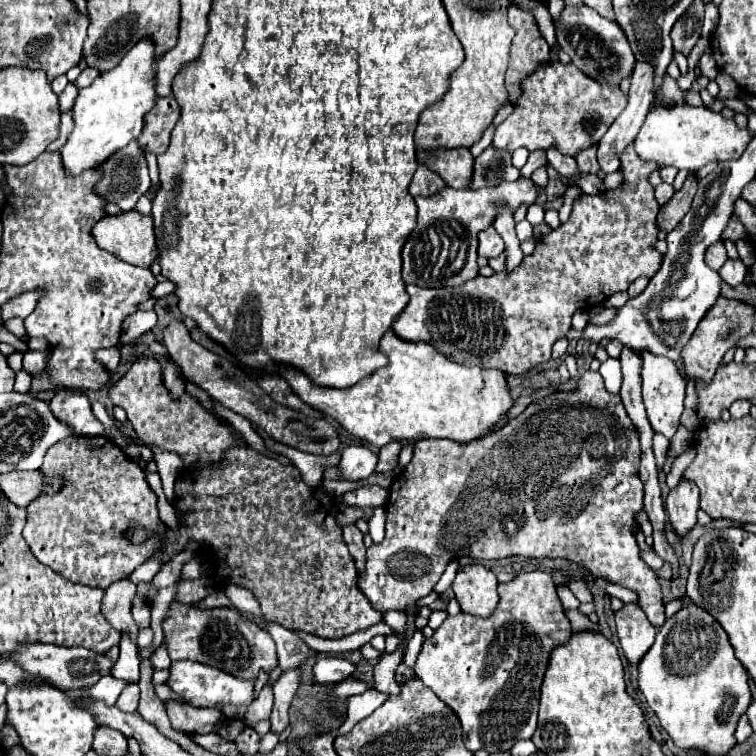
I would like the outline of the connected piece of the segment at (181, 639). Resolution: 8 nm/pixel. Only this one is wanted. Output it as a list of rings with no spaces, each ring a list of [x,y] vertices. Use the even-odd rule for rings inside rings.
[[[171,603],[169,617],[163,621],[163,635],[173,661],[193,659],[233,677],[257,679],[259,671],[271,673],[277,667],[277,649],[269,633],[233,609],[197,609],[193,605]]]

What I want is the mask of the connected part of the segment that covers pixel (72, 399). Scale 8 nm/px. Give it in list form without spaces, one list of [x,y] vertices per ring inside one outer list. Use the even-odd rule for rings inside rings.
[[[59,389],[57,395],[49,403],[49,411],[61,419],[65,425],[73,427],[73,435],[97,437],[103,435],[103,425],[91,413],[89,399],[81,391]]]

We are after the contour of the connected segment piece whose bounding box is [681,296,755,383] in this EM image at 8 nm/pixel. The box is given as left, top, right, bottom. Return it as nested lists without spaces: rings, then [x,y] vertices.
[[[720,296],[717,303],[709,309],[709,313],[703,317],[701,325],[695,329],[693,337],[689,339],[689,345],[685,345],[685,349],[681,351],[681,359],[683,359],[687,379],[691,379],[695,383],[697,381],[709,383],[715,377],[715,371],[717,371],[725,351],[731,349],[741,337],[751,333],[753,315],[755,315],[755,311],[751,307],[745,307],[739,301]]]

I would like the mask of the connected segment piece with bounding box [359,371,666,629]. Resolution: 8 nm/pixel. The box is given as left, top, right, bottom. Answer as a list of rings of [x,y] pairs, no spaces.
[[[585,371],[585,375],[579,379],[577,391],[557,391],[551,397],[529,405],[519,417],[511,419],[499,431],[495,431],[479,441],[473,441],[469,445],[459,445],[459,443],[447,441],[447,439],[417,441],[411,463],[407,465],[407,469],[403,469],[395,475],[395,479],[393,479],[395,485],[391,483],[391,487],[389,487],[389,501],[385,507],[387,509],[385,539],[381,545],[373,545],[367,549],[367,567],[365,567],[365,573],[359,577],[359,589],[369,597],[371,605],[377,611],[399,609],[399,611],[411,613],[411,611],[415,611],[415,601],[433,591],[435,583],[443,575],[449,561],[453,561],[457,557],[467,555],[473,559],[487,559],[487,561],[505,559],[505,557],[551,557],[551,559],[561,557],[561,559],[575,561],[575,563],[587,567],[591,571],[591,575],[595,575],[595,577],[605,577],[613,583],[635,589],[639,593],[639,607],[645,611],[651,625],[659,629],[666,621],[662,590],[653,569],[649,569],[643,563],[643,559],[639,557],[639,545],[635,541],[635,535],[631,533],[631,529],[635,525],[635,515],[637,515],[637,511],[643,509],[643,483],[639,479],[639,457],[641,457],[639,433],[635,431],[631,419],[627,417],[619,395],[607,393],[607,389],[603,385],[603,377],[593,371]]]

